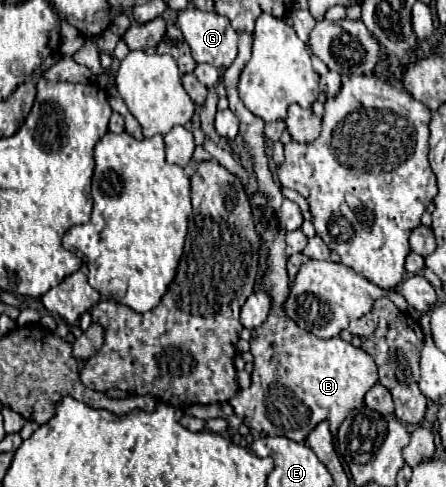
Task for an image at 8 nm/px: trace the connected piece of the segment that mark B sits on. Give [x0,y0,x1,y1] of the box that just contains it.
[229,311,377,443]

